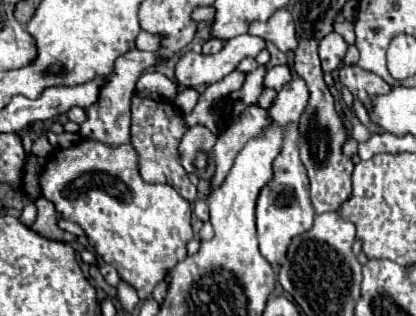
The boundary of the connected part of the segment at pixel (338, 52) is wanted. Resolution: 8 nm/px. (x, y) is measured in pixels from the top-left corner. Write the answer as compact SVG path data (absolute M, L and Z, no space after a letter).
M329 33L329 35L323 37L323 41L319 43L319 57L321 57L324 80L328 87L334 85L334 79L331 73L341 65L345 53L347 53L347 43L345 43L345 39L343 39L341 35L337 35L337 33Z

